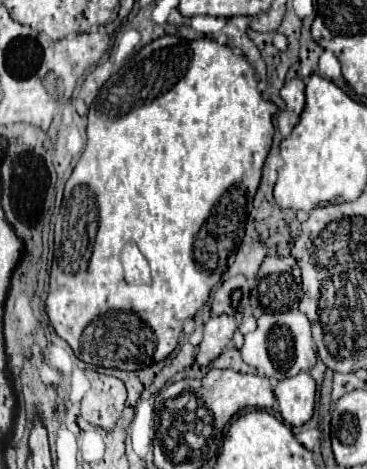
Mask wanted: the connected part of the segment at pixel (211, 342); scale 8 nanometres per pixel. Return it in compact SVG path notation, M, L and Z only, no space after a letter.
M226 314L212 316L204 324L204 338L196 354L196 362L200 368L206 368L212 360L216 360L224 352L238 326L240 326L240 316L226 316Z

